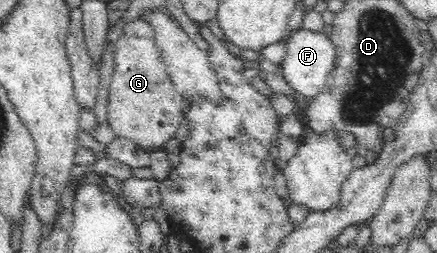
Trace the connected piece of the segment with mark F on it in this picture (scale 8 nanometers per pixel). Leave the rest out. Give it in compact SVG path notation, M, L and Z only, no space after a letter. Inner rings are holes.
M304 29L293 32L291 39L285 44L285 57L281 61L282 77L294 93L303 99L311 99L324 88L325 80L335 65L332 41L323 33L309 33Z

